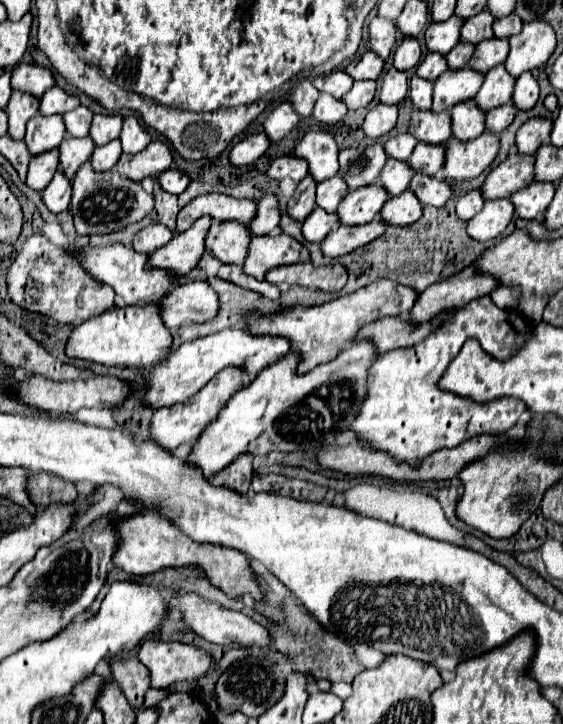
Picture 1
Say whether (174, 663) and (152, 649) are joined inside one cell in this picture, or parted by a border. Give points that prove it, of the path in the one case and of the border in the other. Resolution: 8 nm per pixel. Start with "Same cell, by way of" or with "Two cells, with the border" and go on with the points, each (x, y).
Same cell, by way of (163, 655)

